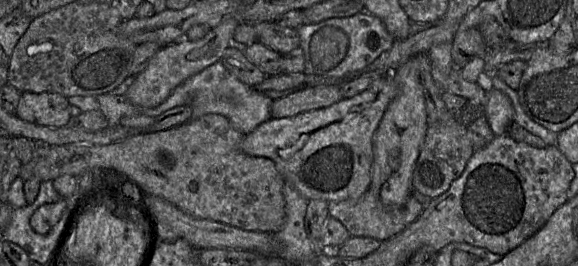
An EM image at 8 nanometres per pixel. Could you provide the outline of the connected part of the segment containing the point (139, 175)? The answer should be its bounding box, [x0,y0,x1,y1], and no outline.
[19,114,286,233]

